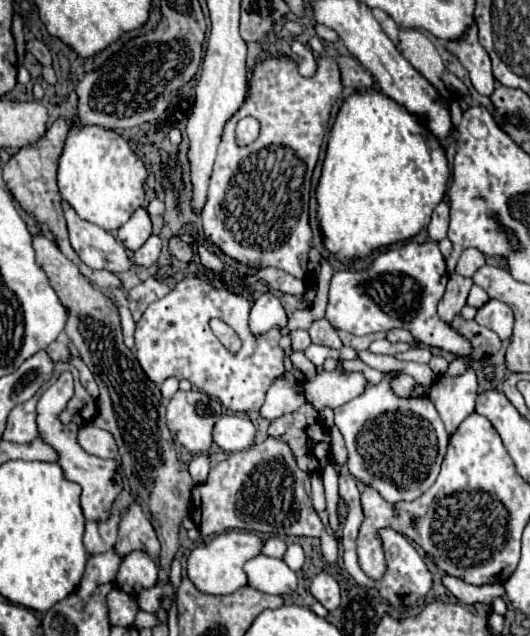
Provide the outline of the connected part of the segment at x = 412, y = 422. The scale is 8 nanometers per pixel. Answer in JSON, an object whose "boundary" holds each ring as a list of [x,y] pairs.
{"boundary":[[[386,372],[380,384],[334,410],[336,428],[346,442],[350,474],[392,504],[416,500],[434,484],[448,446],[448,434],[430,398],[396,396],[390,386],[396,376],[398,372]]]}

